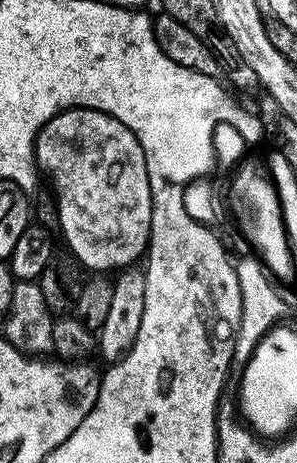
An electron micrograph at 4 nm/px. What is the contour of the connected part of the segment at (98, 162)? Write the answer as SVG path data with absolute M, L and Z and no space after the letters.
M70 107L67 111L60 111L37 135L37 166L42 172L45 171L53 178L53 191L57 194L55 198L55 221L61 225L61 231L65 234L65 239L69 242L69 247L73 250L72 258L82 263L85 267L90 267L93 273L113 273L118 269L132 267L138 262L137 258L144 256L149 250L149 234L151 233L151 185L147 177L147 161L143 157L143 149L131 129L123 125L115 117L111 117L102 111L92 111L89 107Z

